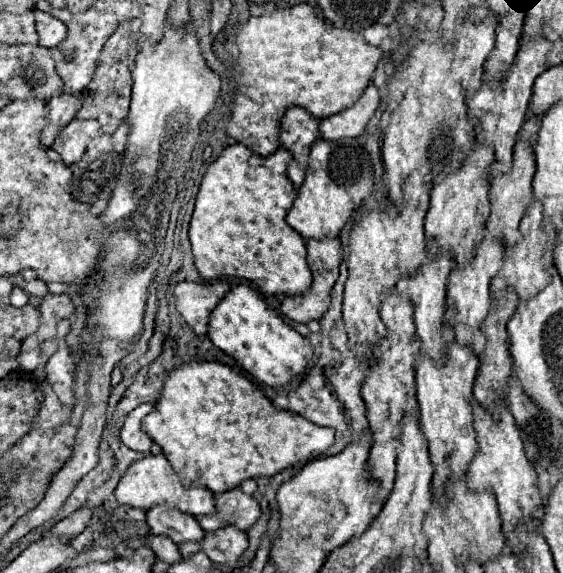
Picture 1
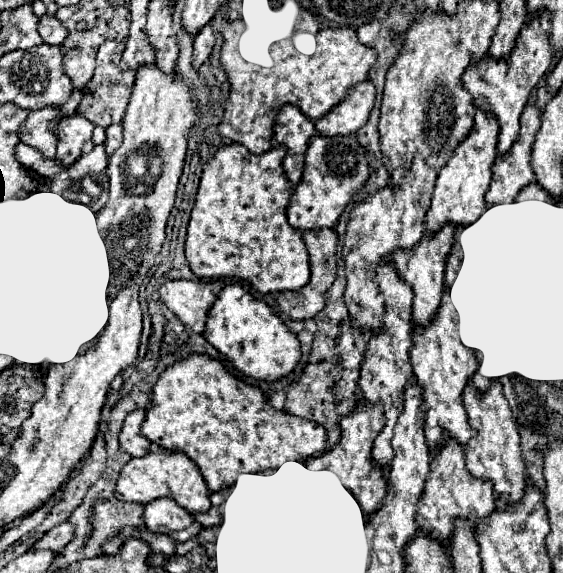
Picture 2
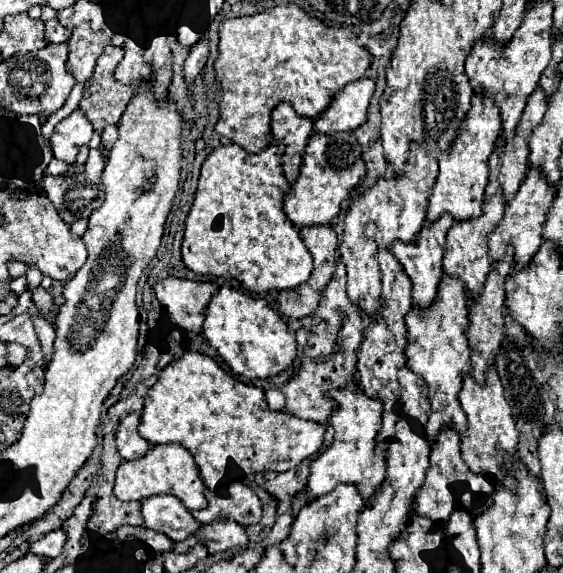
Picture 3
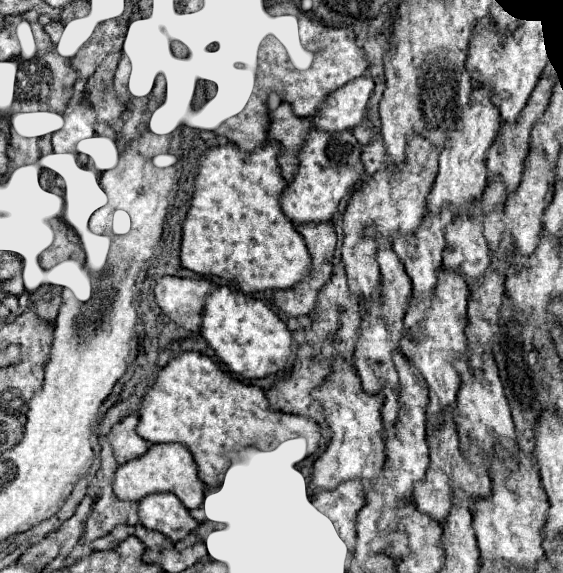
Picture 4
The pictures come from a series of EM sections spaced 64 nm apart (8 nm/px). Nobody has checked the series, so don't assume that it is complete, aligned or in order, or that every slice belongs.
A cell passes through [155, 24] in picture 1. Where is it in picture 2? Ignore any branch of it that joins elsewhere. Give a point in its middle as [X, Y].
[139, 51]

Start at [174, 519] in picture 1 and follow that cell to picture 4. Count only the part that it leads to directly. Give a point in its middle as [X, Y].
[163, 512]

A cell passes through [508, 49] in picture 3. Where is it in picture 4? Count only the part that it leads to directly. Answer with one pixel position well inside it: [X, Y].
[511, 63]

